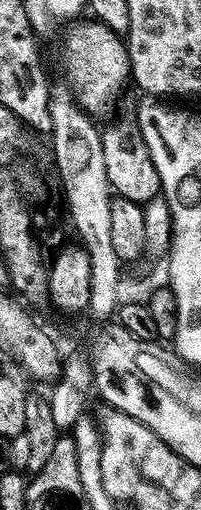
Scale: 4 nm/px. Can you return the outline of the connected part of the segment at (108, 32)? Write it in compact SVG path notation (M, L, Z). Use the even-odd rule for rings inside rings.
M88 21L71 35L65 59L67 82L73 88L78 103L90 113L105 111L121 91L125 79L130 78L129 48L118 32L96 21Z

